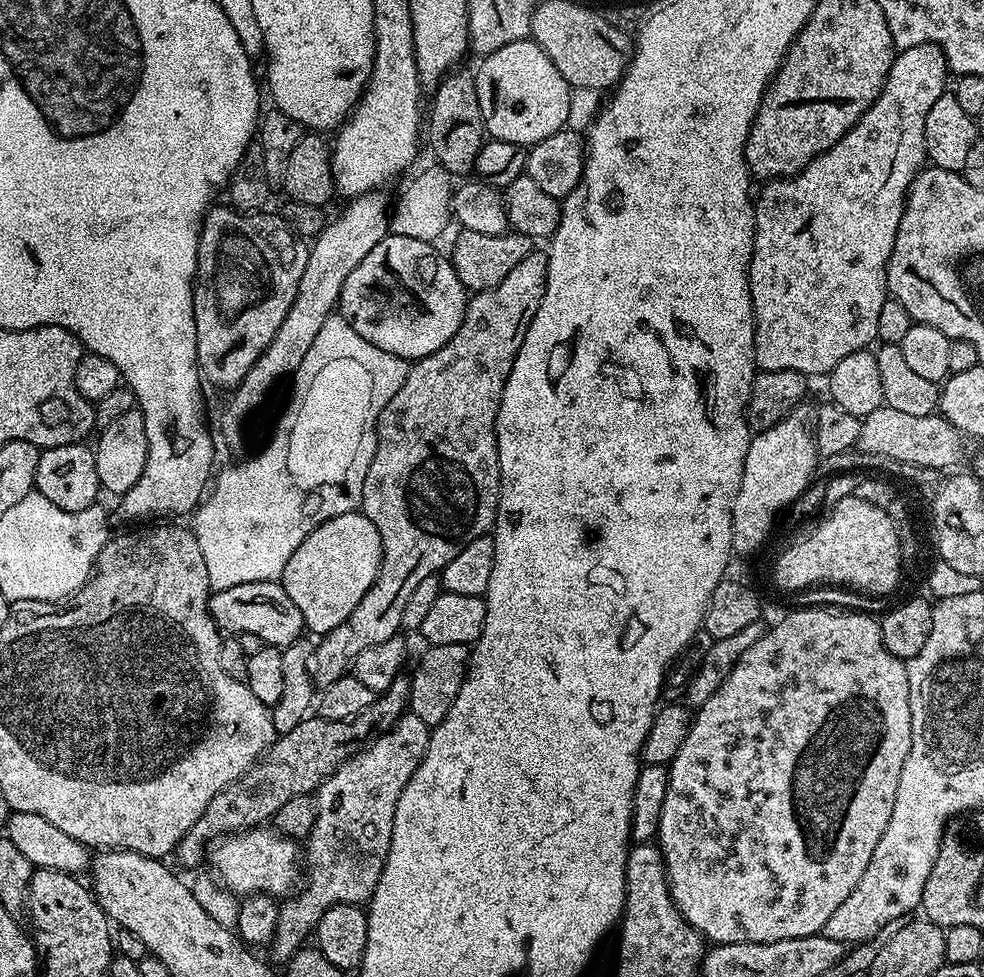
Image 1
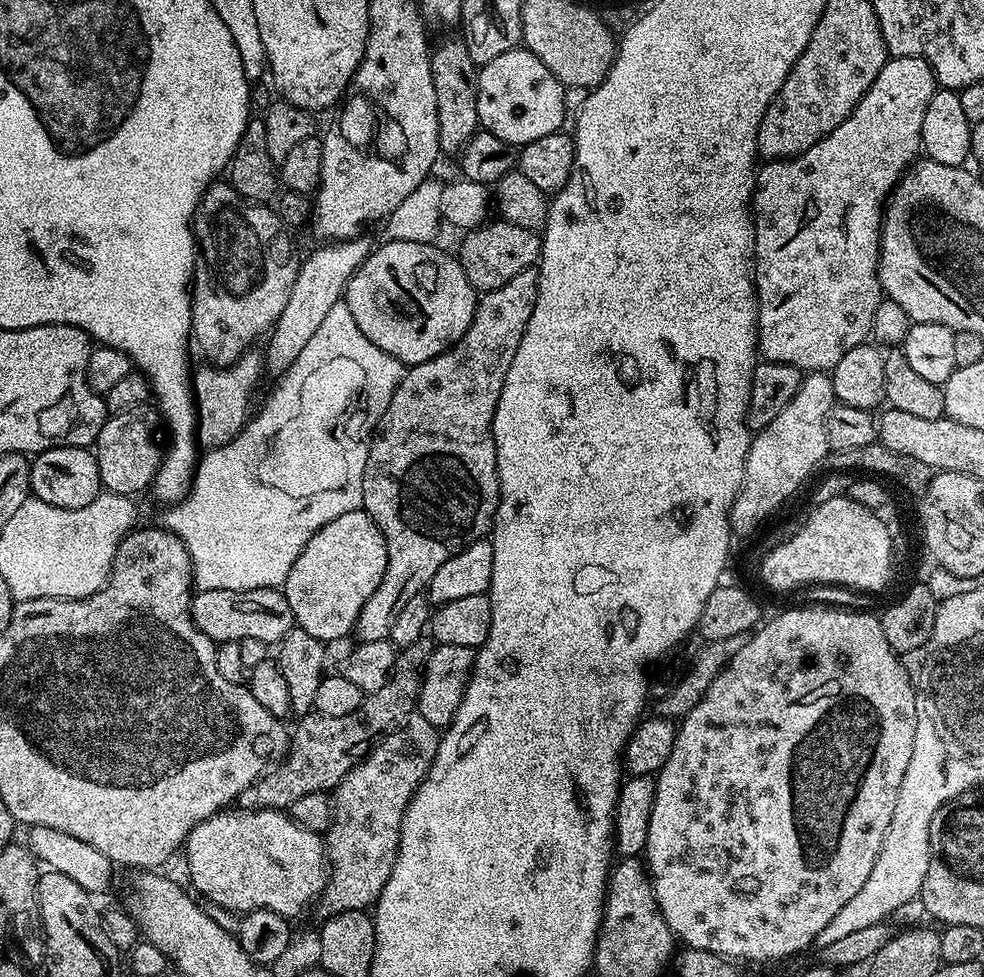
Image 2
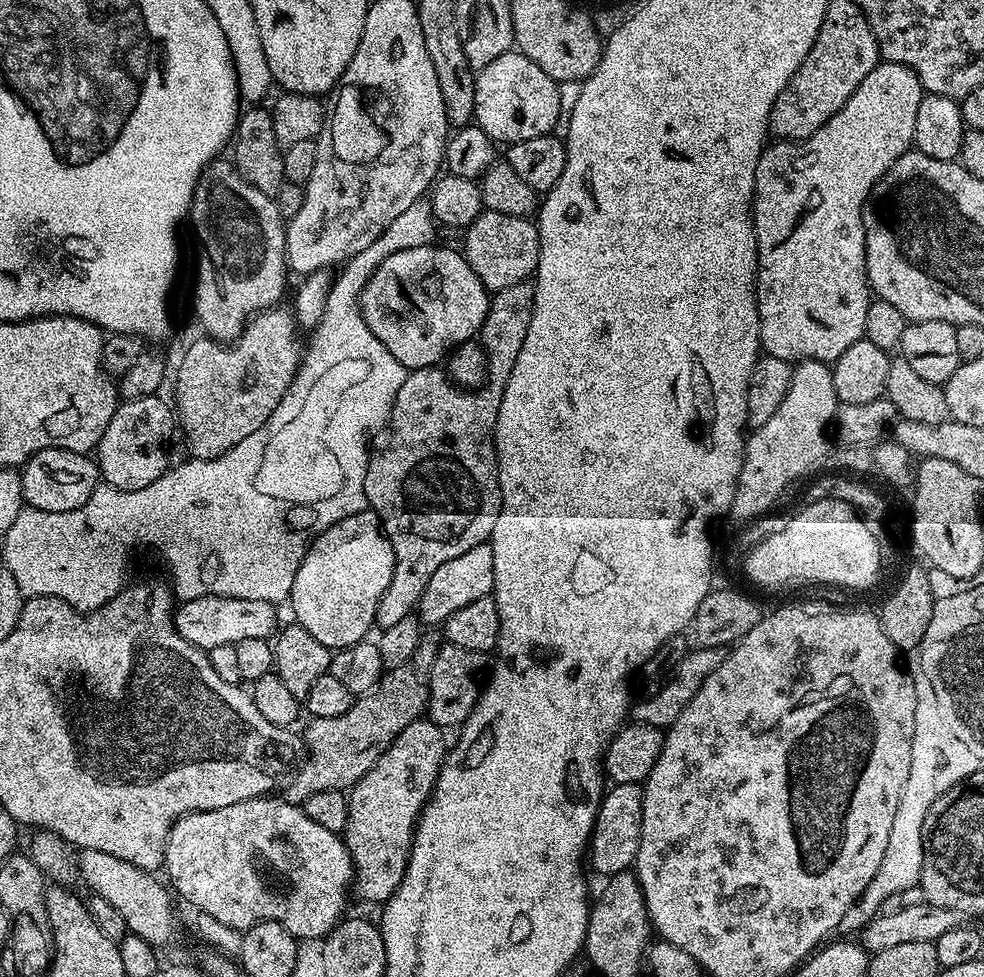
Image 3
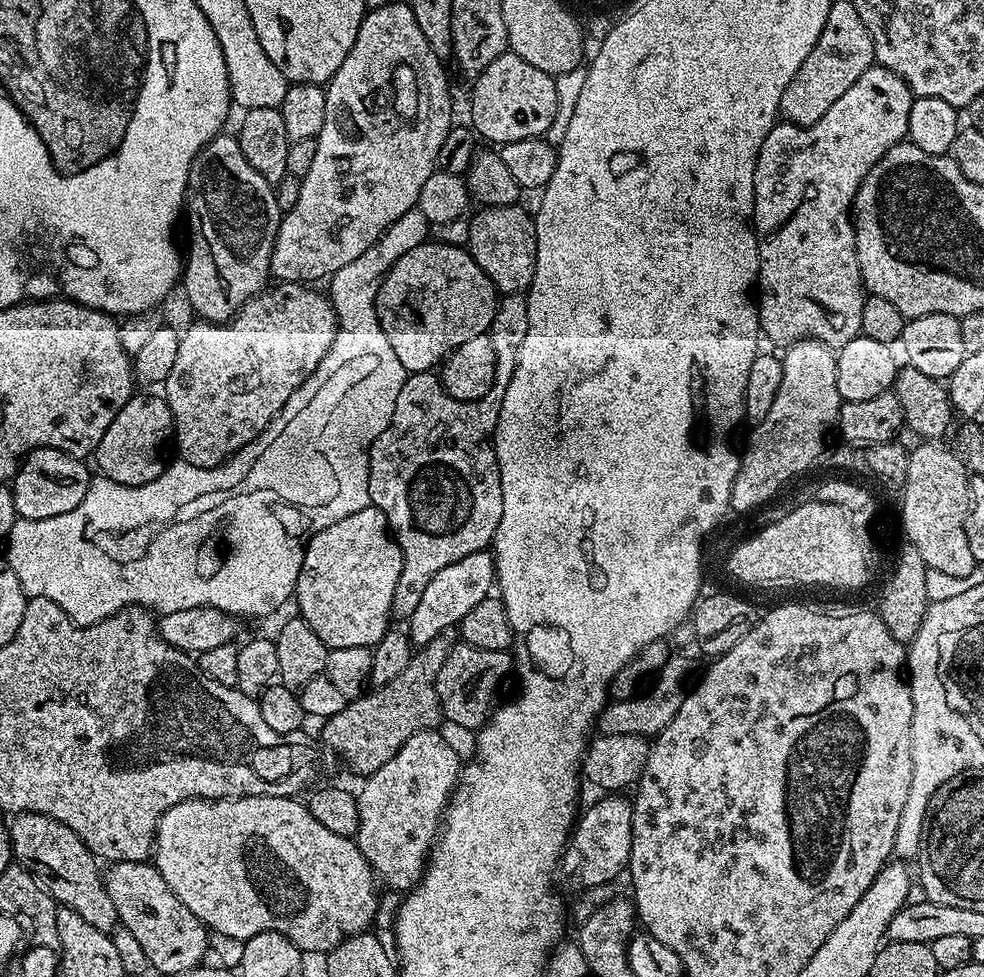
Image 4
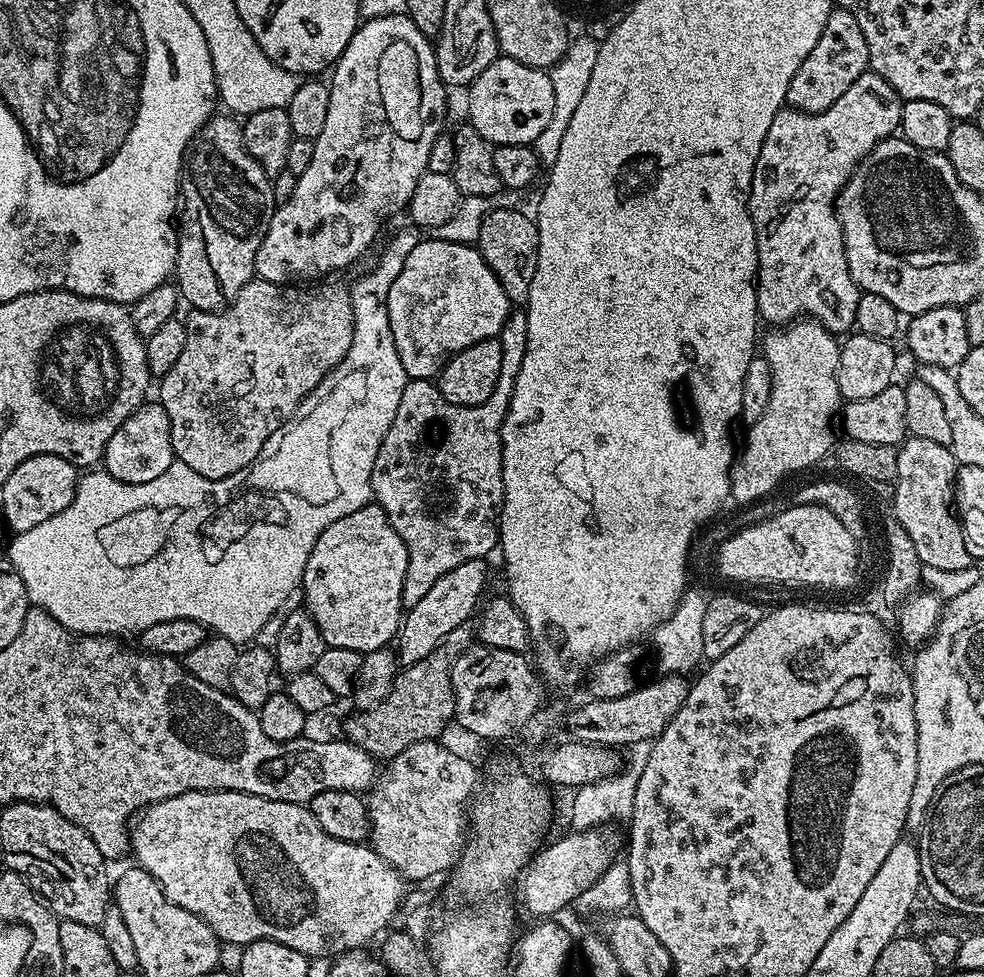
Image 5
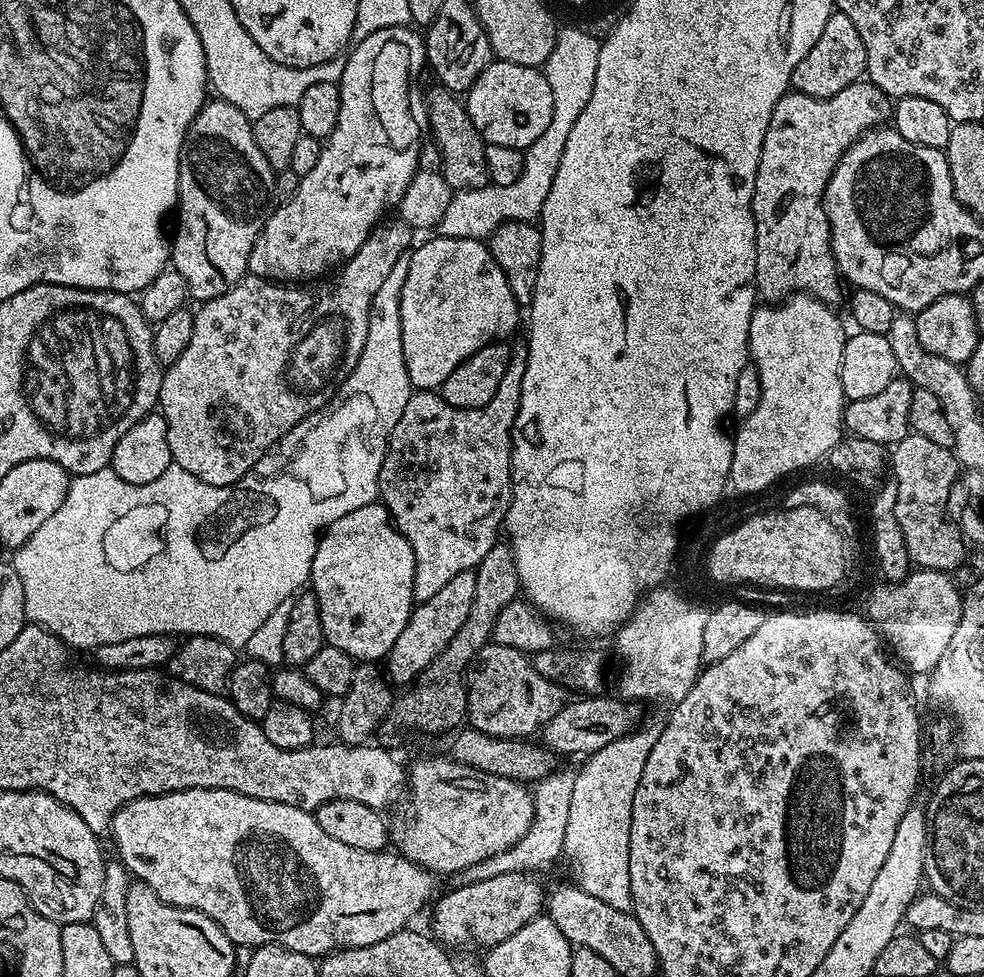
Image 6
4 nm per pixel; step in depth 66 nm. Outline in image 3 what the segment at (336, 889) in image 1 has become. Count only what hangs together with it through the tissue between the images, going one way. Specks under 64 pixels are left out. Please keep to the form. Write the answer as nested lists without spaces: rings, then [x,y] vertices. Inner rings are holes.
[[[421,718],[410,722],[398,738],[382,755],[366,775],[350,789],[348,796],[348,824],[342,839],[348,848],[354,869],[354,896],[368,904],[383,905],[398,890],[406,874],[406,866],[412,849],[412,839],[416,833],[416,823],[420,821],[420,811],[432,796],[440,767],[446,755],[445,733],[433,720]]]

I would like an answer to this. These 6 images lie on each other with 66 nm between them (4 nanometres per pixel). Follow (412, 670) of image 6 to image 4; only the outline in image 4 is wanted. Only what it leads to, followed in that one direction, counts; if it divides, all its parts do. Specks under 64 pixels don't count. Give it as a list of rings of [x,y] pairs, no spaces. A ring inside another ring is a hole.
[[[488,550],[466,554],[466,558],[458,558],[458,562],[450,562],[450,566],[438,570],[438,574],[434,574],[434,578],[430,578],[430,583],[426,585],[426,591],[407,625],[406,631],[413,645],[429,644],[434,638],[455,629],[462,618],[466,618],[466,614],[478,606],[478,602],[493,595],[497,580],[496,557]]]

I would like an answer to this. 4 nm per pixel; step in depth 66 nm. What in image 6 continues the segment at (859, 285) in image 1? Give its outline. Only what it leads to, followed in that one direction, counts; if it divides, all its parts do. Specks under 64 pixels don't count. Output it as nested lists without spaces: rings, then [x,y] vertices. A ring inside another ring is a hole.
[[[867,79],[854,81],[846,90],[838,90],[828,100],[815,100],[795,90],[785,92],[770,114],[758,174],[752,195],[752,213],[756,223],[756,290],[765,301],[781,302],[798,292],[817,296],[829,306],[839,305],[842,277],[832,253],[830,226],[824,209],[824,191],[842,154],[858,137],[883,125],[893,111],[893,101]]]

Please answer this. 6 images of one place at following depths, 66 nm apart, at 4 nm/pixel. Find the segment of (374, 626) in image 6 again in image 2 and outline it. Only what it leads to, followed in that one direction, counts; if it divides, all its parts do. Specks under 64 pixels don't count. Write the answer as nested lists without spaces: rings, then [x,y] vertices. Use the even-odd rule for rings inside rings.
[[[351,512],[326,522],[306,542],[298,562],[290,566],[290,574],[282,589],[286,602],[290,602],[295,627],[314,634],[314,638],[331,642],[351,633],[356,626],[362,606],[378,590],[386,574],[386,538],[367,512]]]

